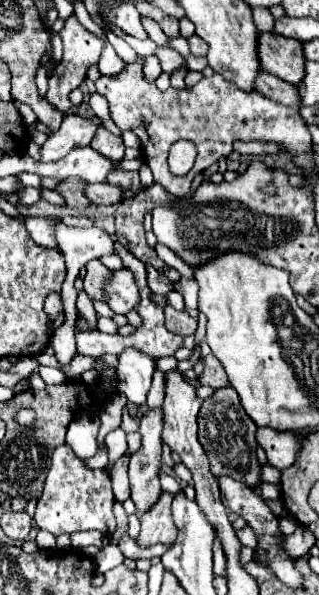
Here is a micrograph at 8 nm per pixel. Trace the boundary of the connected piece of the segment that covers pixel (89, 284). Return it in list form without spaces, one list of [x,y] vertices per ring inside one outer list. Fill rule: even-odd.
[[[90,260],[90,264],[84,266],[84,290],[86,294],[96,294],[102,288],[102,282],[108,276],[108,268],[102,266],[98,260]]]

